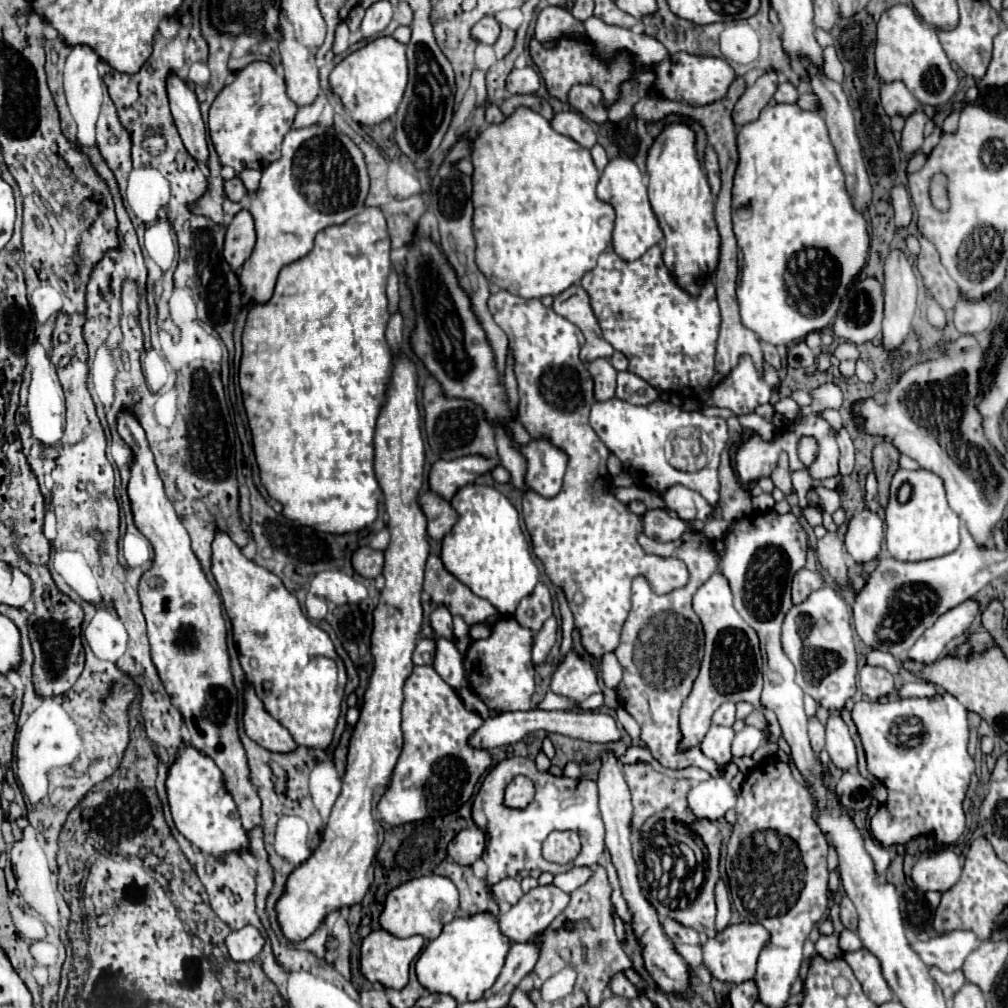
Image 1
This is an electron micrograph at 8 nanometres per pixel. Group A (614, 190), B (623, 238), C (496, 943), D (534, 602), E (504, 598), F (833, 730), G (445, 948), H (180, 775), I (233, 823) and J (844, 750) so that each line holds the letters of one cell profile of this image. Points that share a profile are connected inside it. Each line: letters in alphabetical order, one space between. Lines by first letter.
A B
C G
D
E
F J
H I

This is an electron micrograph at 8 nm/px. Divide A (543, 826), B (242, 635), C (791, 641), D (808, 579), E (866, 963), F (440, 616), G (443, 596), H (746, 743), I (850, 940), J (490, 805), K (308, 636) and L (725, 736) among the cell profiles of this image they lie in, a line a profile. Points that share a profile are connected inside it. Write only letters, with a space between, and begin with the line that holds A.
A J
B K
C
D
E
F
G
H
I
L

